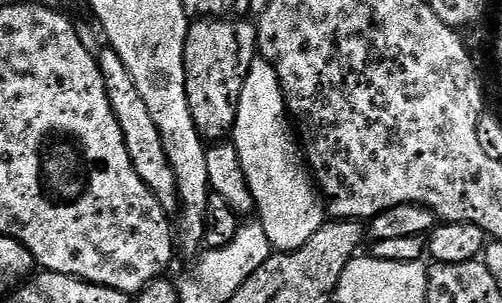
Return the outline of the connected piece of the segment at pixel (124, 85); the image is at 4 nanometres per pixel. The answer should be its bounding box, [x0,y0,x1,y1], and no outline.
[98,47,180,215]

